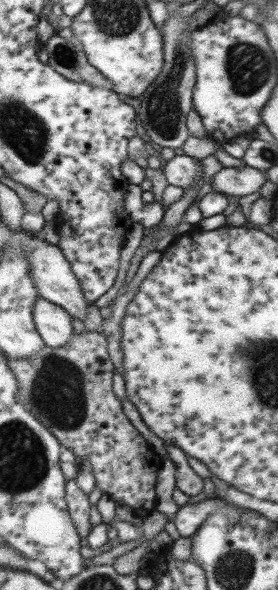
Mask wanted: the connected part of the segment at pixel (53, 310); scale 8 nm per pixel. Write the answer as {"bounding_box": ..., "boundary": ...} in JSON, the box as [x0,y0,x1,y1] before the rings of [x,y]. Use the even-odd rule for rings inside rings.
{"bounding_box":[33,297,73,347],"boundary":[[[43,297],[35,299],[33,322],[45,345],[49,347],[63,347],[73,335],[72,315]]]}

